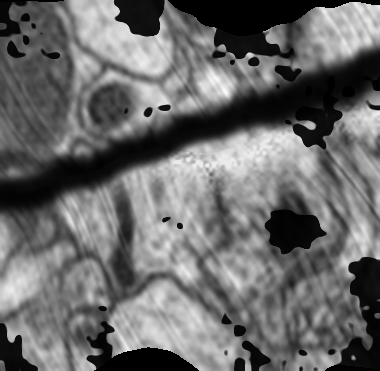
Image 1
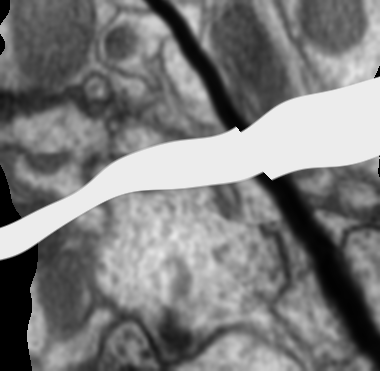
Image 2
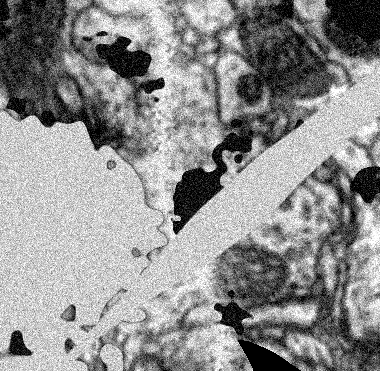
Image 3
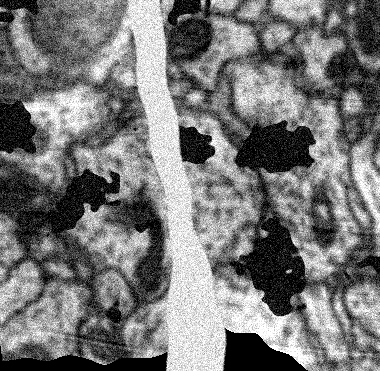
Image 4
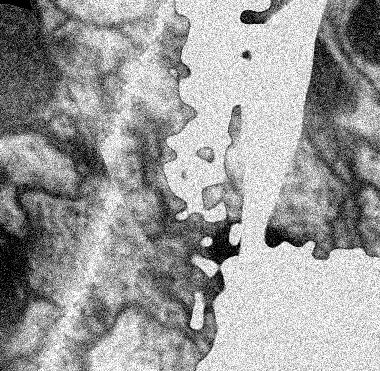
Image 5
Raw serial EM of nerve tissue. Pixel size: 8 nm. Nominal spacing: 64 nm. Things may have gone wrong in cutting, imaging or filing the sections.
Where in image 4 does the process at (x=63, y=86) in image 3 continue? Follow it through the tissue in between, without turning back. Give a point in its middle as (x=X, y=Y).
(x=121, y=74)

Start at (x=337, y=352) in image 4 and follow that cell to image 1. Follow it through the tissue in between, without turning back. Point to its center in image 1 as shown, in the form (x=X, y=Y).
(x=272, y=321)

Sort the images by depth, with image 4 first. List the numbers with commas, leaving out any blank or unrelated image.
4, 1, 2, 5, 3

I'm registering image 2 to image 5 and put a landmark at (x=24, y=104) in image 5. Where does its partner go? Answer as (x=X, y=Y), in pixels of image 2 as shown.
(x=58, y=73)

